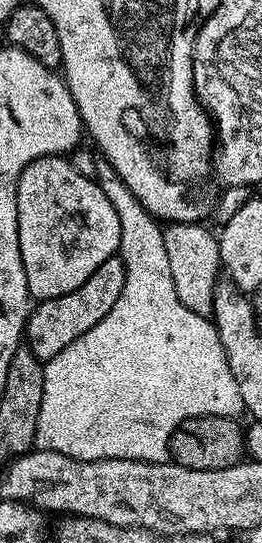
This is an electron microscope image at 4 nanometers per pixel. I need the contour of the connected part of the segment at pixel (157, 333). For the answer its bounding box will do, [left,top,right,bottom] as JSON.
[34,188,242,462]

